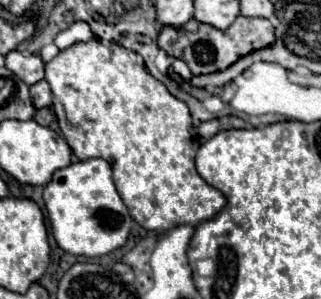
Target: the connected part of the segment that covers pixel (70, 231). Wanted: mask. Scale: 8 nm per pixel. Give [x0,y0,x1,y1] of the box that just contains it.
[44,159,132,257]

